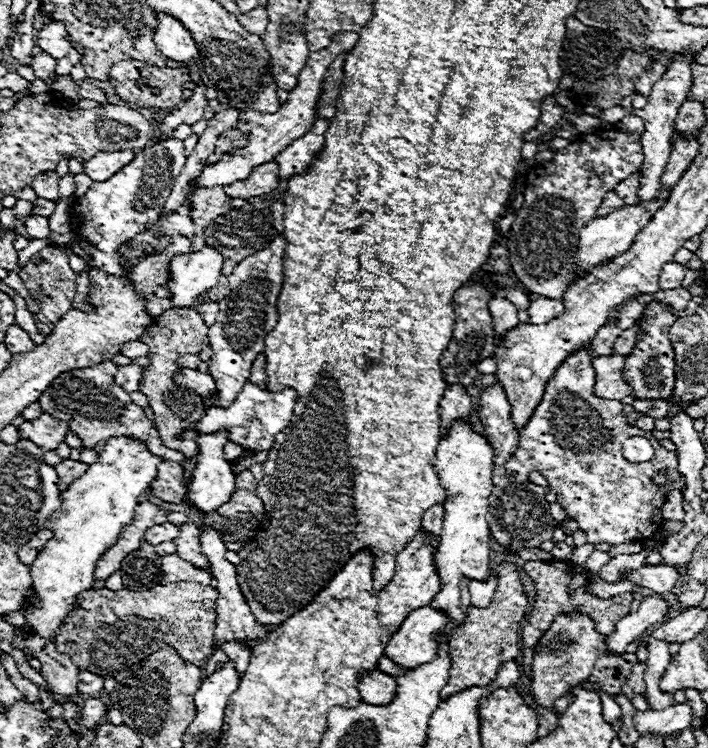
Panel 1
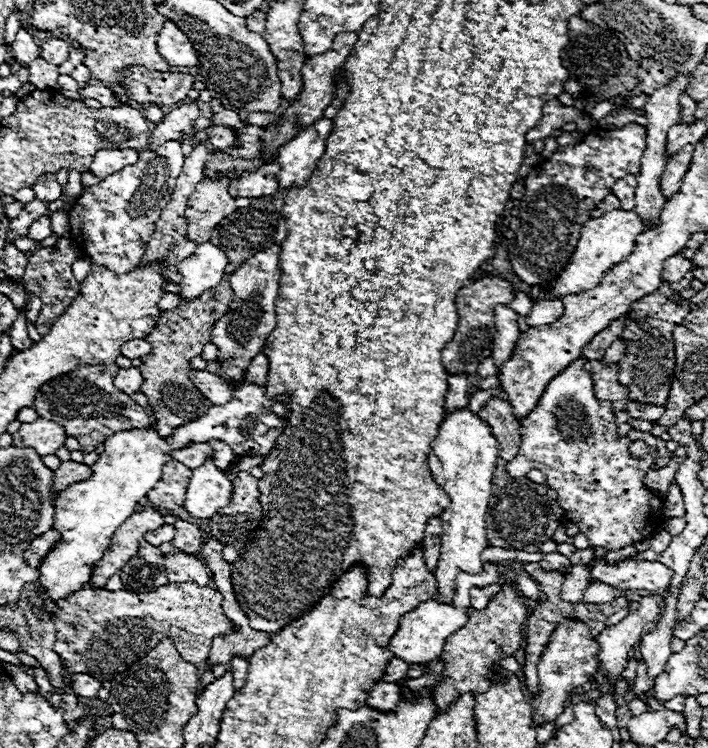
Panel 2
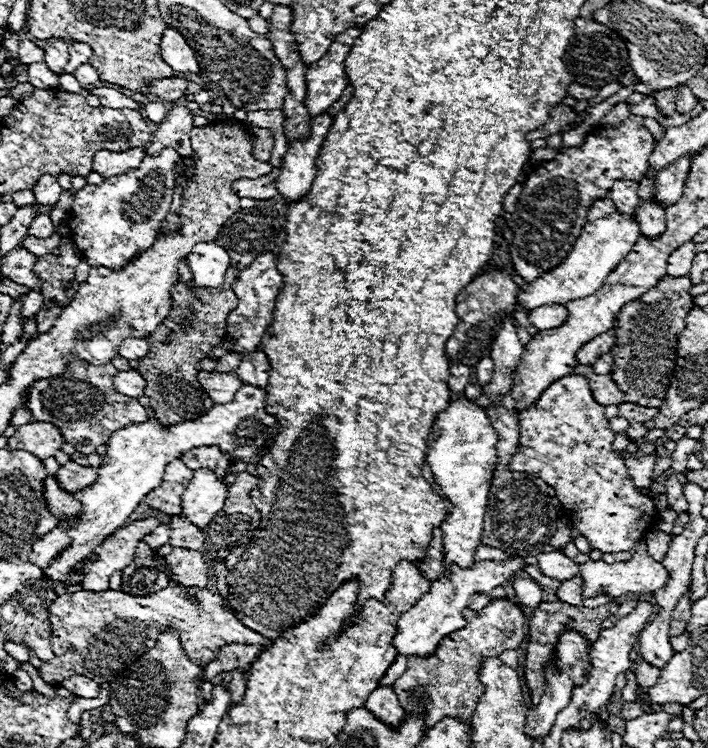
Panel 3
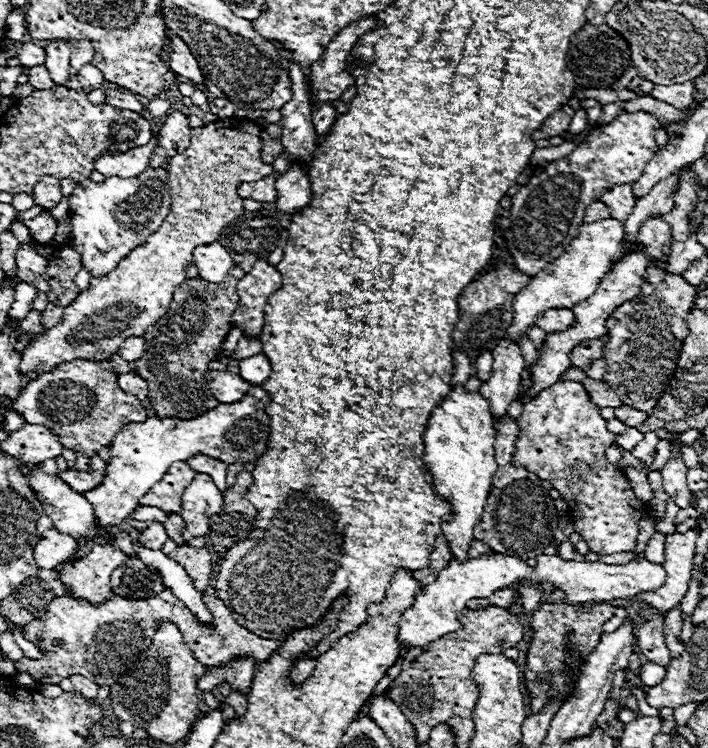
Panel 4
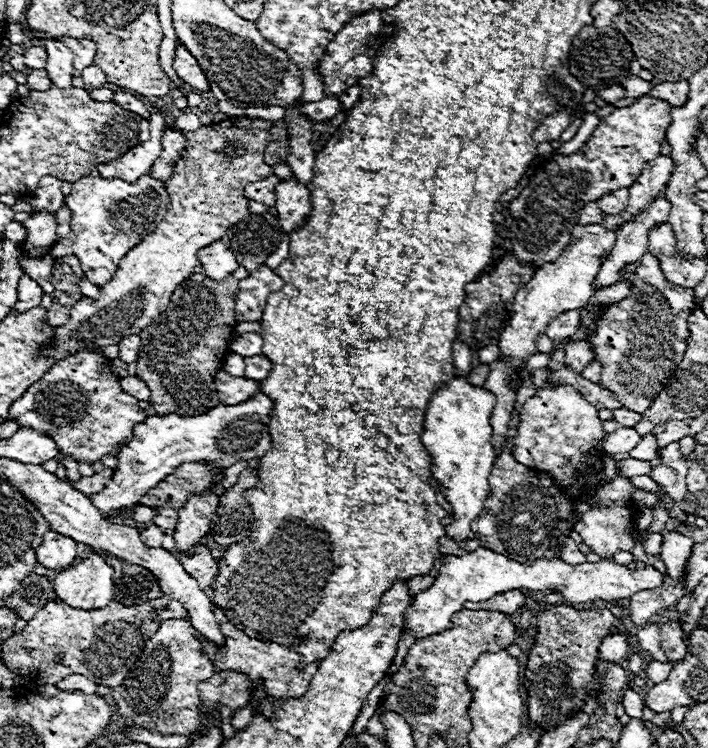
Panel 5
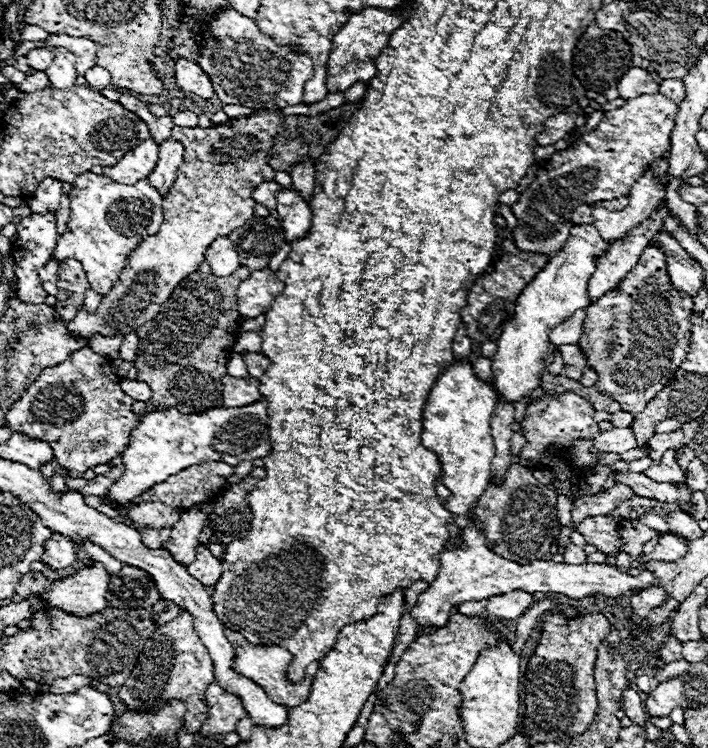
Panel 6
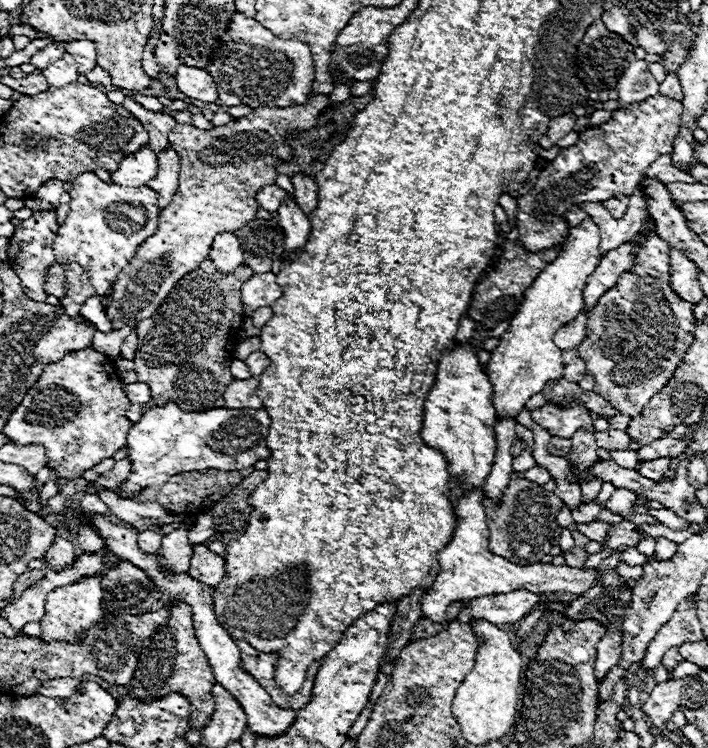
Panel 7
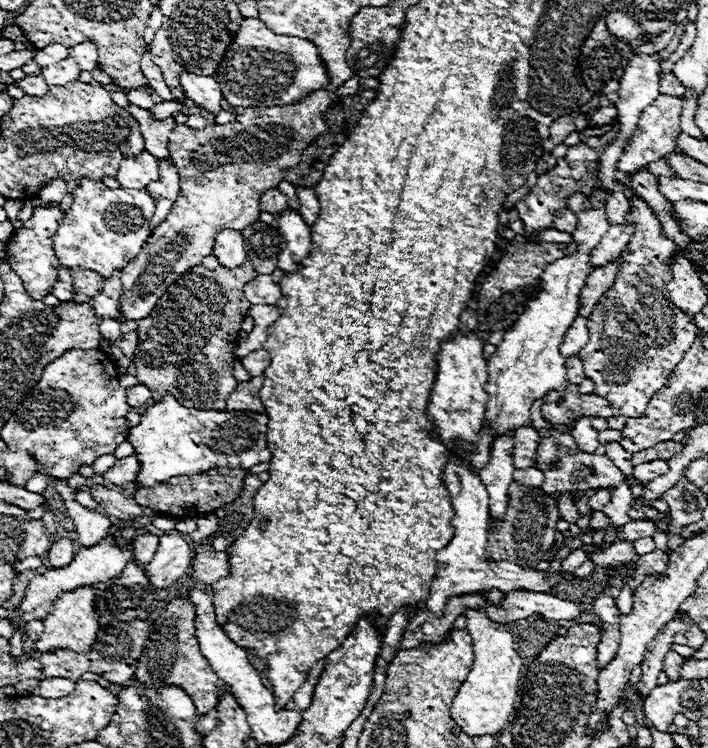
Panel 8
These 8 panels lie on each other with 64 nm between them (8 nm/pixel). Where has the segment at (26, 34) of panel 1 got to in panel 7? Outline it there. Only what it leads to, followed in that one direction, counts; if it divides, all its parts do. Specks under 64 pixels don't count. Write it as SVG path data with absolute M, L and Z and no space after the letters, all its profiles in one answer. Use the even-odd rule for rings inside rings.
M52 44L52 46L46 46L46 48L38 50L38 52L30 58L30 64L32 64L32 66L36 66L38 70L44 70L44 68L48 68L48 64L56 62L62 54L64 54L64 48L60 48L60 46L56 46L56 44Z

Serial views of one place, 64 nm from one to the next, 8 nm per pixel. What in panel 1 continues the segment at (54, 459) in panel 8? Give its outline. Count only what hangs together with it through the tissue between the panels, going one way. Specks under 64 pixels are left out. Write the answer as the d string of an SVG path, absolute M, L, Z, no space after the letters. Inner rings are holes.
M110 360L100 362L92 368L64 372L60 374L60 378L56 378L50 384L50 388L40 396L38 402L44 412L52 414L58 420L68 422L70 430L74 430L80 436L84 448L94 448L100 440L108 440L112 436L132 436L134 440L144 440L144 444L148 444L148 450L156 452L156 456L180 462L184 456L176 450L170 450L160 440L156 428L146 418L142 408L136 406L130 400L128 392L124 392L124 388L120 388L114 382L114 372L116 372L116 364Z

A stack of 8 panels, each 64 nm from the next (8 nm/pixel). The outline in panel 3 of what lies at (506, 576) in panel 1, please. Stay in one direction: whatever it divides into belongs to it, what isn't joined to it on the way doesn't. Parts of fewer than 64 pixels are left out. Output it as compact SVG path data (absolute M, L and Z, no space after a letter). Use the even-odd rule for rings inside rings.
M510 598L492 600L492 604L488 604L480 612L468 608L464 610L464 618L468 620L468 624L460 628L460 632L452 632L452 636L446 636L438 644L436 656L430 658L410 656L406 672L392 684L404 710L410 710L414 714L424 708L428 710L426 718L428 728L436 724L436 720L442 720L444 716L470 720L478 698L484 694L484 686L478 680L482 662L490 656L500 656L504 650L516 650L524 640L524 612Z

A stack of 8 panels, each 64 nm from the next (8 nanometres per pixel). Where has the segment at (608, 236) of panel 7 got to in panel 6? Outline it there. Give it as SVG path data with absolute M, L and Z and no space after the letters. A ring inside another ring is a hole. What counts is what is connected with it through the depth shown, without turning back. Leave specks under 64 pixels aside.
M654 160L648 166L648 172L644 172L644 176L632 186L630 204L620 212L608 212L606 208L592 204L594 226L600 230L604 240L614 242L622 238L630 228L644 222L660 202L664 202L666 186L658 182L658 176L664 174L668 174L668 160Z

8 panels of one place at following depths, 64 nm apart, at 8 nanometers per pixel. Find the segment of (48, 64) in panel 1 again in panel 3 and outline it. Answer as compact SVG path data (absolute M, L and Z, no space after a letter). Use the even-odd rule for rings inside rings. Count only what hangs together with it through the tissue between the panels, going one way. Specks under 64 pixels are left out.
M46 62L33 63L28 66L28 82L35 88L58 88L58 76L46 66Z

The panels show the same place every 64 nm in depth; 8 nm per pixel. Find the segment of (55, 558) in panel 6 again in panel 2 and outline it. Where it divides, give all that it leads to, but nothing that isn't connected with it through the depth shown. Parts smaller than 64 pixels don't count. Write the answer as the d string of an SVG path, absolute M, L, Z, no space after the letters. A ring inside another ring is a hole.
M48 530L48 532L44 532L44 536L36 536L36 540L32 540L28 552L24 552L26 564L38 566L40 560L46 556L46 552L58 542L58 538L60 538L60 534L56 530Z

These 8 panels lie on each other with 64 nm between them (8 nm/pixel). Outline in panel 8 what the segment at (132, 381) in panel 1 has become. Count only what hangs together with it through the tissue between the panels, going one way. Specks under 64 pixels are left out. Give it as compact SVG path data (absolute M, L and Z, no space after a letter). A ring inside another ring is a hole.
M136 384L136 386L126 388L126 394L128 394L128 400L126 402L132 408L140 408L142 404L146 404L150 400L150 390L144 384Z

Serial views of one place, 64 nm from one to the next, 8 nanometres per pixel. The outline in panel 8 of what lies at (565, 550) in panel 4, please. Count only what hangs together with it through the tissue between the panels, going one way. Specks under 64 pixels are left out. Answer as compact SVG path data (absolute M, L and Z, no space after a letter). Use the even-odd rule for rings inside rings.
M576 548L576 550L572 550L572 552L564 558L562 570L574 570L574 568L578 568L582 562L586 562L586 560L588 560L588 554L586 554L582 548Z

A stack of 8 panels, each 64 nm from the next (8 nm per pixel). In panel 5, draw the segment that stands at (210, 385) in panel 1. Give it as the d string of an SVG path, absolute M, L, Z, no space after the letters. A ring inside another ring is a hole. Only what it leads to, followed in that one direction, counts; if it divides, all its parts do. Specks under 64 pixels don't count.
M224 370L216 372L214 384L216 384L216 392L218 392L222 404L240 404L240 402L248 400L260 388L258 382L246 380L240 376L230 376Z

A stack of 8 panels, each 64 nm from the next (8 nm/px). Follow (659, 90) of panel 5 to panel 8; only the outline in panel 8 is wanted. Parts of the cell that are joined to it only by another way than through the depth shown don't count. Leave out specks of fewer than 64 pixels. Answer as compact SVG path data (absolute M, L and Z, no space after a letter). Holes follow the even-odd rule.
M664 76L660 80L660 92L668 96L684 96L684 86L678 82L676 76Z

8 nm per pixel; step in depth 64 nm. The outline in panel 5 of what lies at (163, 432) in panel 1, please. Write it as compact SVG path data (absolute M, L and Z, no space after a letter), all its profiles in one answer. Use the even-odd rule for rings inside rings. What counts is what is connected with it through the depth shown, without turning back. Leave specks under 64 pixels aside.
M242 266L236 272L232 272L232 276L220 282L210 280L204 274L192 274L188 280L184 280L184 284L176 288L166 312L160 314L152 324L148 324L140 332L142 348L136 360L136 376L148 384L152 392L150 404L156 410L156 414L164 416L174 412L180 416L198 416L220 404L220 398L214 390L214 372L222 366L228 354L228 342L234 336L234 326L236 326L234 306L236 306L238 282L246 276L248 270Z

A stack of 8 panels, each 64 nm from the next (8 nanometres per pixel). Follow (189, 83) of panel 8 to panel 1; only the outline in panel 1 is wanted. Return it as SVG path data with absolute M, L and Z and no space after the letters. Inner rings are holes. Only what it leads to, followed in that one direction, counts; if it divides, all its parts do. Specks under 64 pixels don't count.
M158 12L160 24L156 26L156 46L158 50L176 62L190 62L198 56L196 42L192 40L192 34L176 20L174 16L168 16L166 12Z

